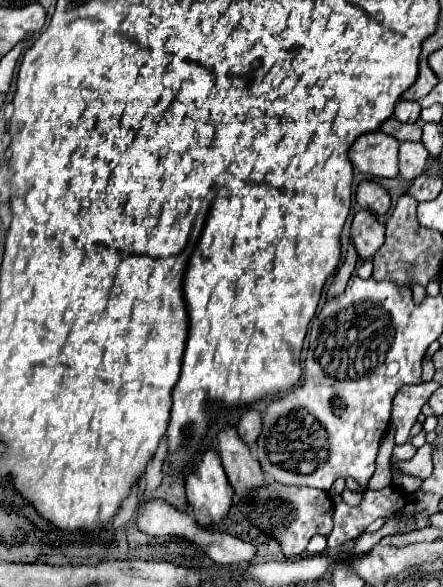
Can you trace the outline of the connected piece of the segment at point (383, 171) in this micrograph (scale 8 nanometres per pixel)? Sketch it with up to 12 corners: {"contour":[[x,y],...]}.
{"contour":[[360,135],[348,151],[356,171],[398,175],[398,141]]}

